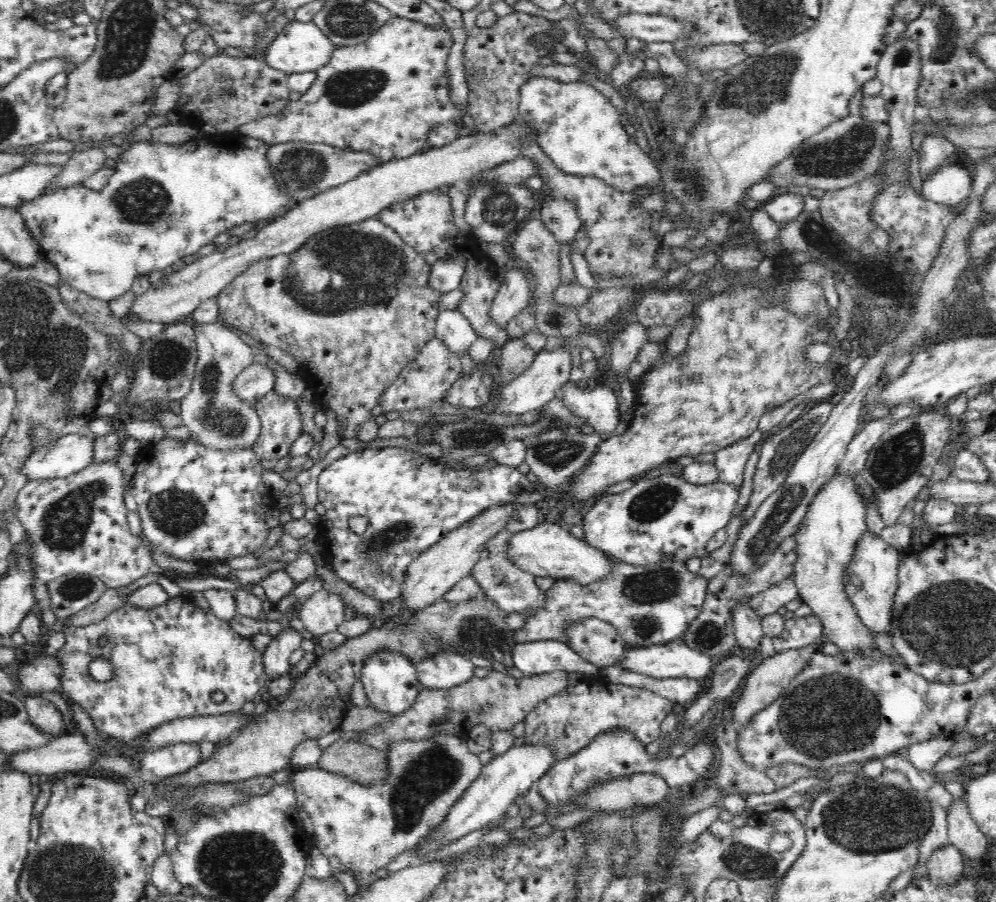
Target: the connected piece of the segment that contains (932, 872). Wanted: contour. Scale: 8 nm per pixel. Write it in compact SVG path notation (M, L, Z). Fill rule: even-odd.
M952 842L936 848L926 862L927 874L934 885L954 885L964 870L964 858Z

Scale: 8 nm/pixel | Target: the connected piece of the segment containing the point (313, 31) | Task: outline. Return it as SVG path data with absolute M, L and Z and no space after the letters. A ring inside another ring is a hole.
M289 22L270 44L262 56L265 62L275 70L289 75L318 71L330 61L335 50L334 43L322 31L310 22Z

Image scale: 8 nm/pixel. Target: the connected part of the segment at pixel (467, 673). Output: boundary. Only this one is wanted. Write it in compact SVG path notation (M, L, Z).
M442 650L416 664L425 689L443 690L461 686L473 677L475 666L462 652Z

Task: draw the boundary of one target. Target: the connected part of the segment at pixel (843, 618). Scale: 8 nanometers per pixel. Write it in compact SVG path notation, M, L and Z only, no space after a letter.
M837 470L835 476L830 478L812 498L806 514L799 524L798 532L794 534L796 557L793 577L795 578L795 585L798 587L799 596L810 606L813 614L822 621L824 627L824 634L830 637L831 642L837 644L842 652L855 652L858 655L865 654L875 646L874 638L868 633L867 626L858 617L856 609L852 607L846 591L844 591L844 570L846 564L852 560L854 550L856 549L858 540L868 531L866 526L866 502L858 494L858 485L855 484L852 477Z

